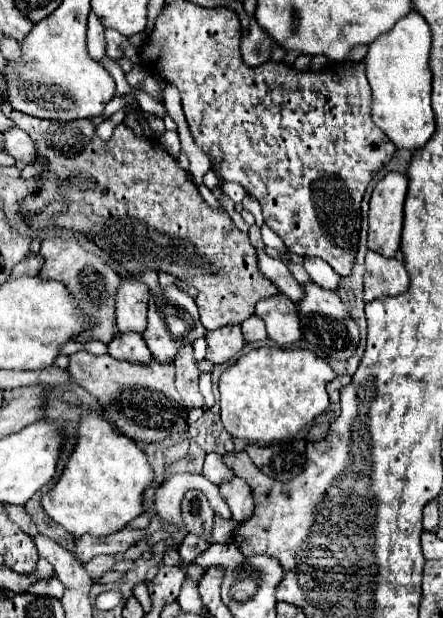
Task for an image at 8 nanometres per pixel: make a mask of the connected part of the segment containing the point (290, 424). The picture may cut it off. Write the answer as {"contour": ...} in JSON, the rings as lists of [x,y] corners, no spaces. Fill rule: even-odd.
{"contour":[[[257,348],[249,354],[241,356],[233,366],[229,366],[219,380],[219,392],[221,392],[221,422],[223,428],[233,436],[241,440],[251,442],[281,442],[285,438],[295,436],[301,428],[311,424],[319,414],[323,414],[329,406],[327,396],[327,382],[335,378],[335,372],[331,366],[315,356],[311,350],[303,348]]]}

